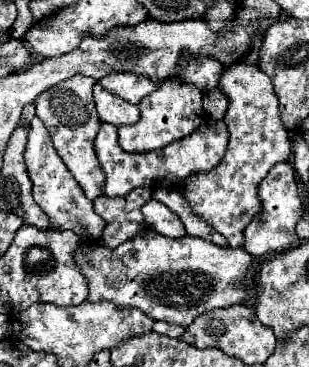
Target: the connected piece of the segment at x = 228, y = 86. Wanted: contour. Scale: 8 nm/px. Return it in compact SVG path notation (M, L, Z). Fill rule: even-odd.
M246 61L230 65L218 81L218 89L228 97L228 111L224 123L230 133L228 151L218 167L206 173L194 173L180 183L180 195L188 201L190 209L222 233L230 247L242 247L244 229L260 211L258 183L266 177L270 167L280 161L288 161L292 153L292 141L288 131L280 123L278 99L272 89L272 81Z

